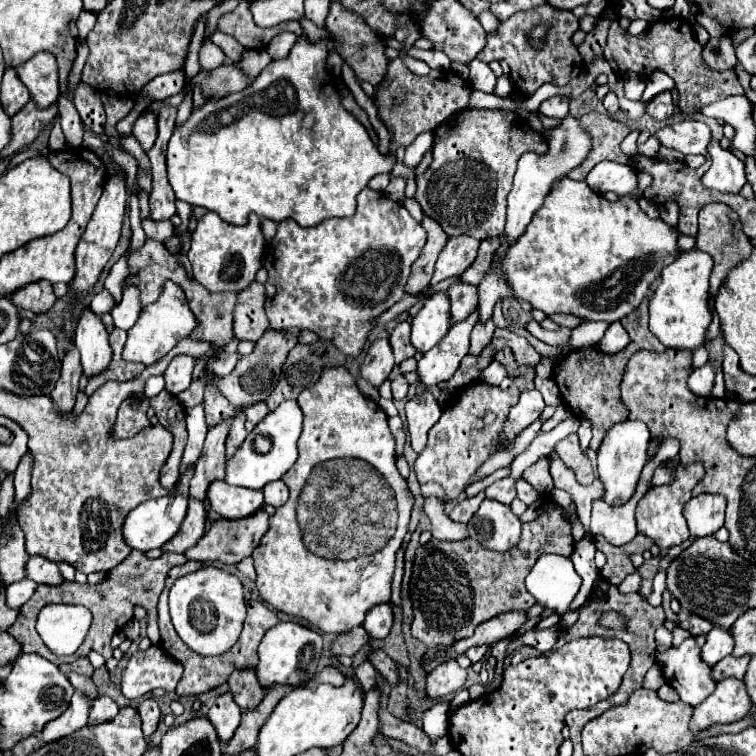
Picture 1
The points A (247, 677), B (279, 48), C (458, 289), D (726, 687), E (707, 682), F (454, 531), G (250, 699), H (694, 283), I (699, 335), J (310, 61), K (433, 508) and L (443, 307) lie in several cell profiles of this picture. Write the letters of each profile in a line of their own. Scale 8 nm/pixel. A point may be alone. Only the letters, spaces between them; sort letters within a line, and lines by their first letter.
A G
B
C
D
E
F K
H I
J
L

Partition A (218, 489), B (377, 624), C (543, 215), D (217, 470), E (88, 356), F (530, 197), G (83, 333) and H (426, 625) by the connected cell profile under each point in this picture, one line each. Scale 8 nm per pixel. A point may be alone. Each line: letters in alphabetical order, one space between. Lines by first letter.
A
B
C
D
E G
F
H

